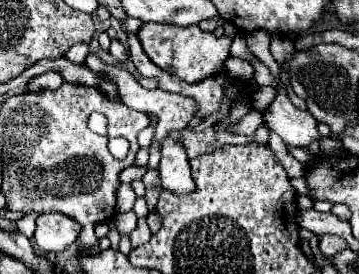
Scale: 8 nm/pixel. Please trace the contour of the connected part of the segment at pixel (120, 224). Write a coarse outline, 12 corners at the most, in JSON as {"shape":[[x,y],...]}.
{"shape":[[133,211],[119,213],[113,219],[117,231],[127,235],[137,227]]}

